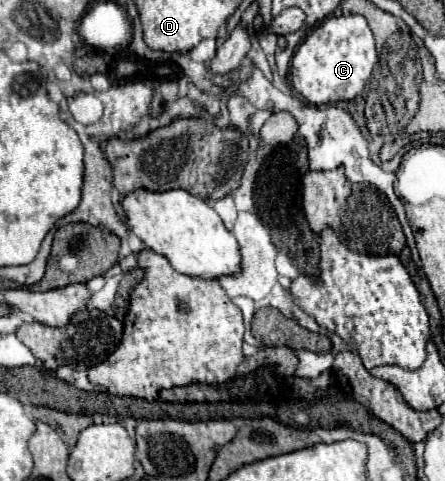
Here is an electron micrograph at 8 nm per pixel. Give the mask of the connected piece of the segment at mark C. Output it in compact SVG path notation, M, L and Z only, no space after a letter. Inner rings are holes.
M333 16L315 28L315 46L299 46L293 56L291 84L309 104L353 100L365 83L375 82L371 76L378 60L375 36L363 16Z

